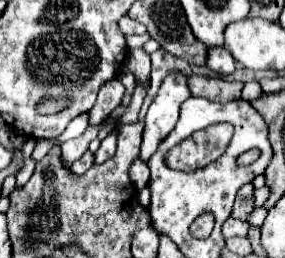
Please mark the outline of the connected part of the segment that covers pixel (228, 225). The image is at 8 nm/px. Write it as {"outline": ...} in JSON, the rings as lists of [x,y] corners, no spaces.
{"outline":[[[230,217],[224,225],[222,225],[222,233],[224,237],[236,237],[236,235],[248,235],[248,223]]]}

